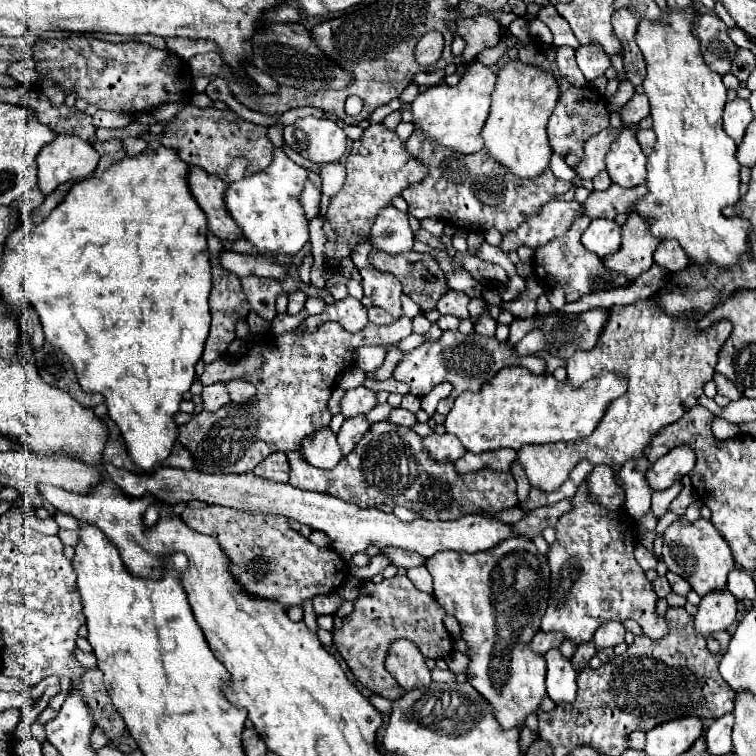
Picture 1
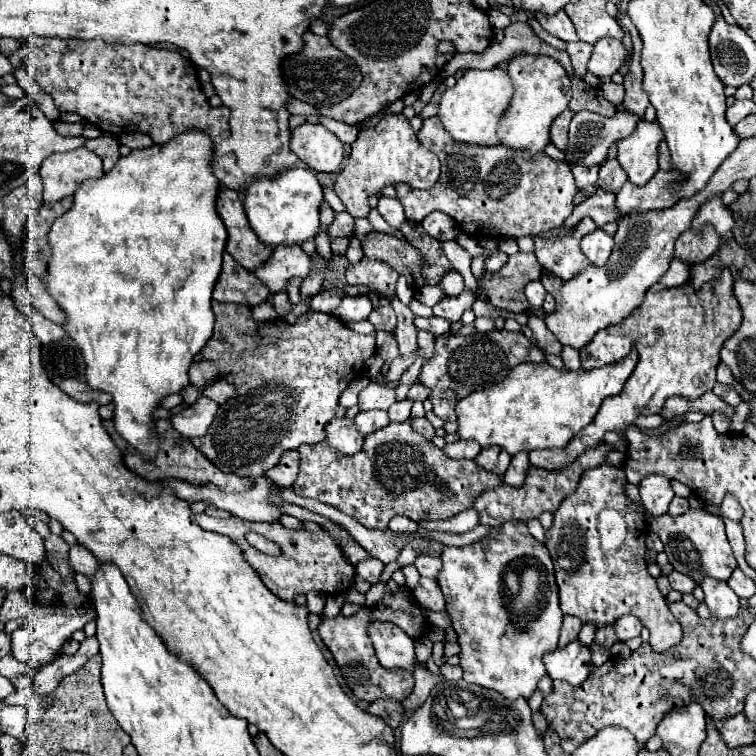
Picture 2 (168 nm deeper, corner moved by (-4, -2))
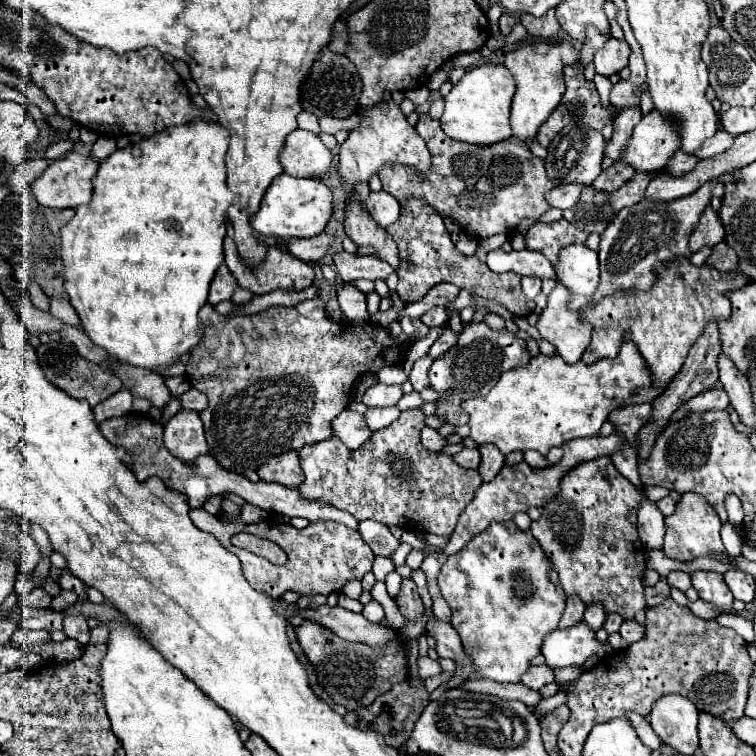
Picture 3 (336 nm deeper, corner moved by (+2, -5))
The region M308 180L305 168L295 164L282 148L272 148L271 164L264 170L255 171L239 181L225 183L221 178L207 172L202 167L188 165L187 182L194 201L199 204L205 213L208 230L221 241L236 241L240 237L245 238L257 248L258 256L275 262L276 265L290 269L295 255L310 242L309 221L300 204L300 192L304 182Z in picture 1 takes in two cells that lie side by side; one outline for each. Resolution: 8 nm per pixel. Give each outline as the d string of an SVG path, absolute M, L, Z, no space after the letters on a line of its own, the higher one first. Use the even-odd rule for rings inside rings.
M272 148L271 164L246 178L228 183L224 209L240 229L241 237L257 248L258 256L290 269L295 255L310 242L309 221L300 204L300 192L308 180L305 168L295 164L282 148Z
M188 165L187 182L194 201L205 213L208 230L221 241L236 241L240 229L224 209L224 191L228 183L202 167Z

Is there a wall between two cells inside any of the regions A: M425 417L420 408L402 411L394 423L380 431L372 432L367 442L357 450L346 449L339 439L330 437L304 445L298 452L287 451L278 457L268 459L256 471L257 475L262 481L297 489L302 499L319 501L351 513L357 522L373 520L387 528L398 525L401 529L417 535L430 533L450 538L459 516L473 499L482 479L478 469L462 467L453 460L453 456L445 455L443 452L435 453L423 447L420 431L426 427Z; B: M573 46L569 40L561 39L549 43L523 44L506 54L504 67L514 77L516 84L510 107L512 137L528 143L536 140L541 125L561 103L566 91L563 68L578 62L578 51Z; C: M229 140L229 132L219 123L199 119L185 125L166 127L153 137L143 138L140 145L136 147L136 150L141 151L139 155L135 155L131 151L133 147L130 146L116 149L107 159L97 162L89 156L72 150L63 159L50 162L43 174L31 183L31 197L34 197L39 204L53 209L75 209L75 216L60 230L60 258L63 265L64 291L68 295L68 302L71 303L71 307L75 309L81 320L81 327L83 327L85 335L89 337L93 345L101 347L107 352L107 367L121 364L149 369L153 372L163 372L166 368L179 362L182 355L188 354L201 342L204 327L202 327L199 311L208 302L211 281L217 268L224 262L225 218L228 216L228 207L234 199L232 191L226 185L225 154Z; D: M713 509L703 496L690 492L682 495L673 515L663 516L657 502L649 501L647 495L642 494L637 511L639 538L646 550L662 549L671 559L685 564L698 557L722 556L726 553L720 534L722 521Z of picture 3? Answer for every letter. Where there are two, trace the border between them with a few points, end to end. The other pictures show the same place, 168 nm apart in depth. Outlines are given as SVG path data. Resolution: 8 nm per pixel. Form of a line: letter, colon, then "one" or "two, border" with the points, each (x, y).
A: two, border (298, 452), (297, 456), (303, 480), (297, 488)
B: one
C: two, border (100, 162), (96, 173), (91, 179), (92, 190), (90, 198), (74, 208)
D: two, border (665, 516), (663, 519), (665, 531), (662, 548)

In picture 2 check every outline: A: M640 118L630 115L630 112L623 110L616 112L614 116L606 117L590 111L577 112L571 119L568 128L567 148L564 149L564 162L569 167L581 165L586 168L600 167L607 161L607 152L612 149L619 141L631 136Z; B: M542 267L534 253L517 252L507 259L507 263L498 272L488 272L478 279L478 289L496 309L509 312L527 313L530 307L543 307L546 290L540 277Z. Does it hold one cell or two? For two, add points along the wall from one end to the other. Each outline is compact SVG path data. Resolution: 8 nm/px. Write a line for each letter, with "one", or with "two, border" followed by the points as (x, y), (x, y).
A: one
B: two, border (539, 280), (529, 281), (523, 290), (530, 306)

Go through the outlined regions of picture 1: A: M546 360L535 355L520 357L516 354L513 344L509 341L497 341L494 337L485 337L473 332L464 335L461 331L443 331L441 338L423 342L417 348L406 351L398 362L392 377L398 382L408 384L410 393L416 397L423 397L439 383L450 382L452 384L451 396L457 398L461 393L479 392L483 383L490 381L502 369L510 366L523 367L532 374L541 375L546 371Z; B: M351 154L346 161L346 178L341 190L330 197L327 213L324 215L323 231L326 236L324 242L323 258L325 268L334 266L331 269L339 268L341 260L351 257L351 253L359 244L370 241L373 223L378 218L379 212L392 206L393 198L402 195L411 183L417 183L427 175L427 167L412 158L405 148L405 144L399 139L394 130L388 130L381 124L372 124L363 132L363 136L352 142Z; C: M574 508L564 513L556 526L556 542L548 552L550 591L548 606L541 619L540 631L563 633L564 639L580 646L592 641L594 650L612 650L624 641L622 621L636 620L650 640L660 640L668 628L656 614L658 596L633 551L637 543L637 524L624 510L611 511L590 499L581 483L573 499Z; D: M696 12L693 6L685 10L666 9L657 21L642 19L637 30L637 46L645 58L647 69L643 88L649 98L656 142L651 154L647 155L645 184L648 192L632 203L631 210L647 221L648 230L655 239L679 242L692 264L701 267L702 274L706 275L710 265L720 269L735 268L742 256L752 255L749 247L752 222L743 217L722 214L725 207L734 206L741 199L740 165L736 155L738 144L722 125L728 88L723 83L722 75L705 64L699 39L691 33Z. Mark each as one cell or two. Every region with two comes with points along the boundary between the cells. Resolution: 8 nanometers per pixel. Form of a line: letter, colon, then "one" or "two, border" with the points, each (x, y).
A: one
B: one
C: two, border (621, 621), (605, 621), (594, 632), (592, 640)
D: one

